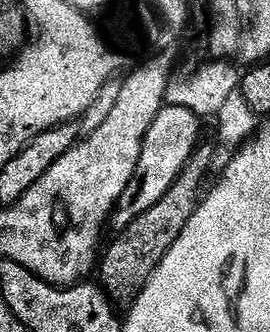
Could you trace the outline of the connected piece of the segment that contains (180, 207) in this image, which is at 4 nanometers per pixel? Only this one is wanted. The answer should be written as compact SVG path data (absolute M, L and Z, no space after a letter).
M207 144L201 145L190 156L186 168L182 168L178 180L174 180L170 192L166 192L166 196L162 196L158 204L138 215L125 230L119 231L115 235L117 238L109 246L107 243L98 262L98 282L117 307L128 308L138 300L142 288L146 288L150 276L154 276L158 264L162 264L174 240L182 236L190 216L194 216L197 206L202 201L202 195L206 190L204 177L211 166L212 150Z

